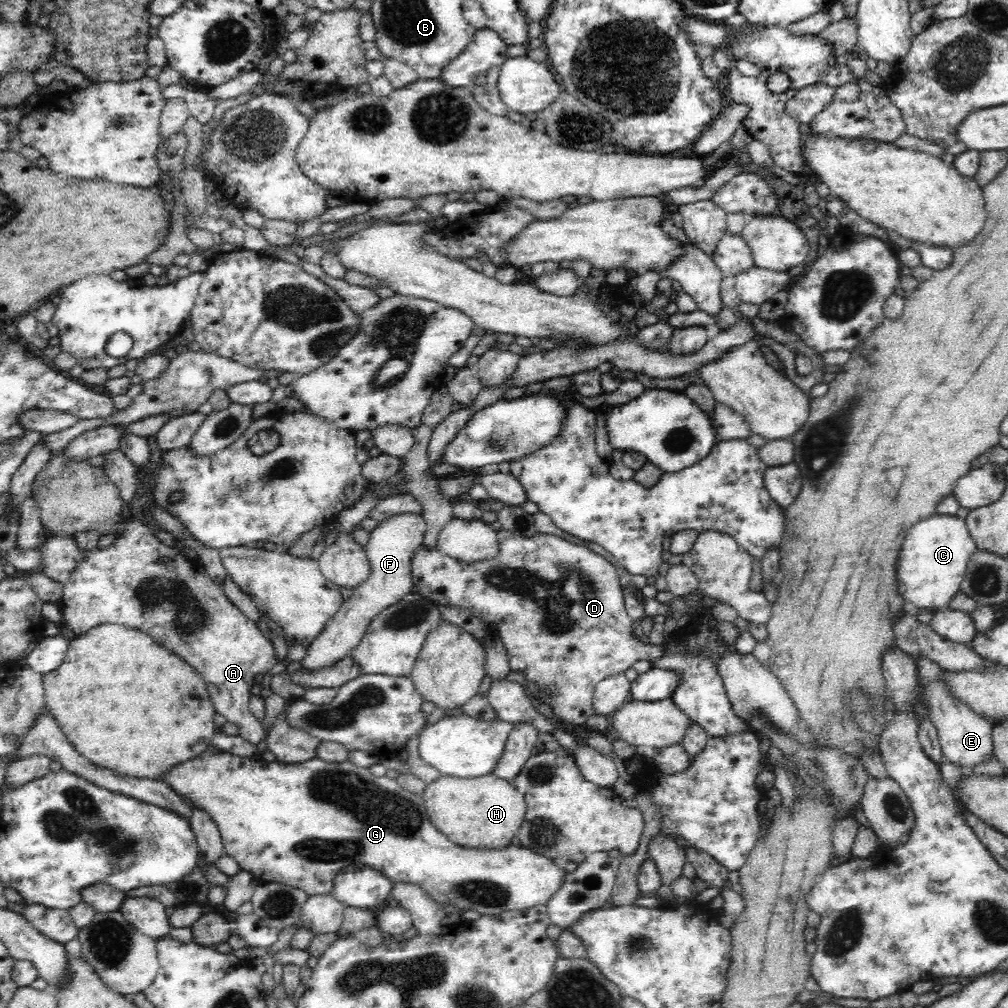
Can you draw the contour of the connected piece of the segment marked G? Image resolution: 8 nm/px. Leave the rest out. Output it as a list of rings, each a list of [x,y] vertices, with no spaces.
[[[211,745],[203,753],[200,753],[194,760],[183,762],[182,765],[172,768],[166,777],[161,778],[172,790],[176,791],[182,798],[188,798],[193,806],[206,811],[206,815],[218,825],[218,831],[223,841],[225,855],[230,856],[239,866],[254,877],[263,878],[265,883],[276,882],[287,886],[292,886],[304,891],[309,897],[314,895],[330,894],[335,885],[335,878],[343,872],[345,868],[355,866],[360,870],[360,866],[376,869],[382,873],[393,884],[406,884],[417,886],[424,890],[428,897],[436,904],[452,904],[457,909],[472,909],[482,915],[496,916],[504,911],[524,910],[525,908],[547,904],[550,897],[561,890],[571,866],[550,859],[535,851],[523,848],[517,843],[511,846],[500,848],[472,848],[460,847],[454,844],[445,834],[440,833],[427,816],[424,805],[423,795],[414,794],[412,791],[404,790],[394,778],[388,776],[375,776],[370,773],[369,768],[356,766],[348,760],[344,762],[326,762],[318,757],[311,758],[300,764],[281,763],[280,761],[268,762],[262,760],[258,755],[252,757],[240,757],[230,752],[222,751],[215,745]]]

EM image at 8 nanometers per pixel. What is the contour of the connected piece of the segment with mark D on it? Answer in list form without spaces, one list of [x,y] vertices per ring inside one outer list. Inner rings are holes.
[[[506,529],[497,531],[497,554],[493,558],[481,559],[478,562],[462,563],[448,555],[441,553],[437,548],[428,549],[421,545],[414,554],[411,562],[411,573],[413,578],[413,585],[418,588],[419,594],[428,597],[430,600],[446,606],[460,606],[470,610],[474,616],[484,621],[490,632],[500,635],[500,639],[504,642],[504,647],[508,651],[508,661],[510,661],[510,670],[522,670],[522,674],[526,676],[526,680],[534,680],[540,684],[540,688],[546,688],[552,692],[550,696],[550,706],[554,710],[555,716],[568,720],[572,725],[585,726],[586,720],[593,714],[593,700],[595,686],[608,675],[620,674],[621,671],[628,670],[637,660],[650,660],[651,666],[653,662],[660,660],[664,654],[668,654],[668,641],[662,645],[652,645],[644,638],[638,638],[632,633],[632,623],[630,616],[627,614],[627,607],[625,603],[624,590],[620,584],[620,577],[612,563],[610,563],[604,556],[592,551],[588,546],[574,544],[561,537],[552,534],[544,534],[538,532],[531,537],[515,535]]]

